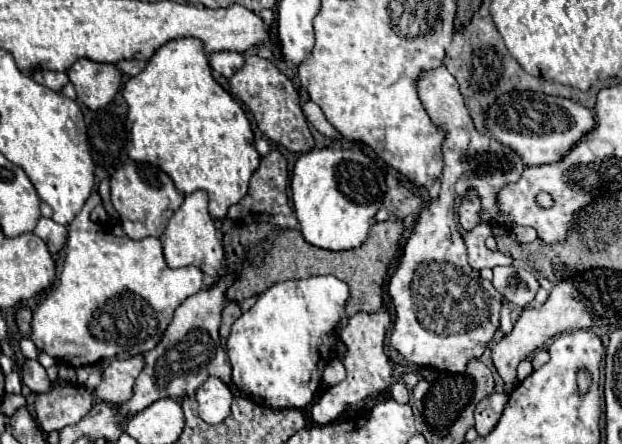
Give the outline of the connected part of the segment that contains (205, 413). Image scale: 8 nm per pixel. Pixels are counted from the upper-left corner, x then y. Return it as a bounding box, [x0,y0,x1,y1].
[196,378,232,424]

